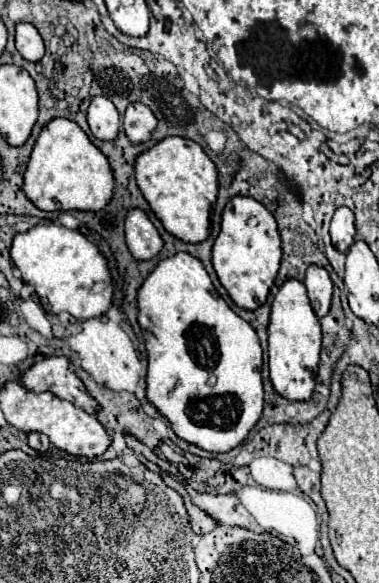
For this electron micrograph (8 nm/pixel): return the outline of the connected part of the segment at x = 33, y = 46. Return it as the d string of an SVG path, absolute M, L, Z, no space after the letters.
M18 23L16 25L16 49L26 61L40 61L44 55L44 41L38 33L38 29L30 23Z

